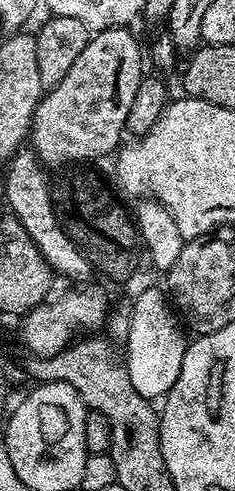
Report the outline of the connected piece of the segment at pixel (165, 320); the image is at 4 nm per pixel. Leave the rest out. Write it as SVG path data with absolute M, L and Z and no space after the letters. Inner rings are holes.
M159 286L145 288L135 299L125 364L130 382L143 398L155 401L166 396L181 371L187 346L186 332L168 294Z

